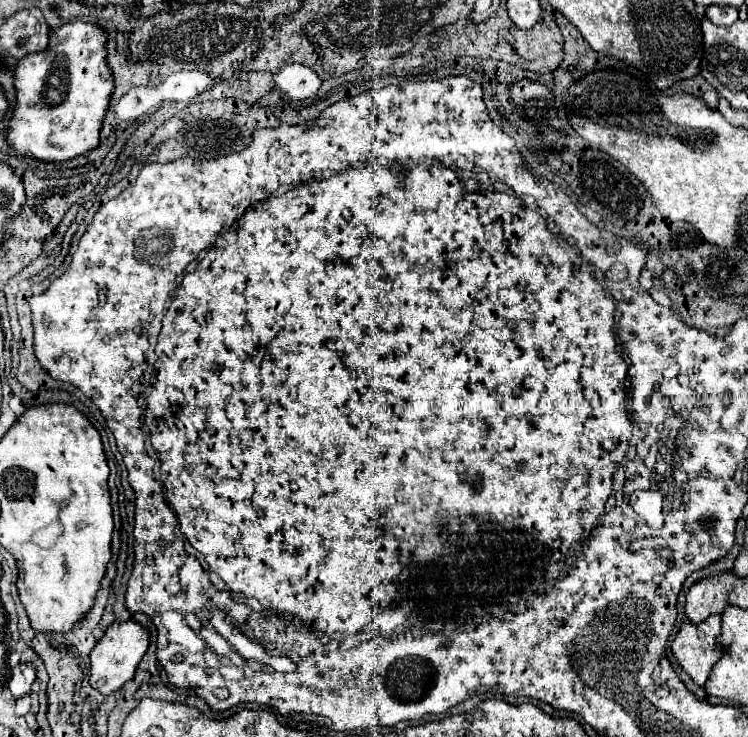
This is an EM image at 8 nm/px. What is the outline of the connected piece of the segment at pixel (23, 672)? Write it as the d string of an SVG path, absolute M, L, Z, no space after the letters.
M18 665L12 669L12 679L8 683L8 689L12 691L14 699L20 699L28 693L32 693L32 685L36 681L36 671L32 665Z

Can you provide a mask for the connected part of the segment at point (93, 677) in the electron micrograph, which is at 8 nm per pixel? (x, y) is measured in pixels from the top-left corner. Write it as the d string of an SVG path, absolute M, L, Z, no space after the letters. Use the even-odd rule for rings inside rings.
M136 621L112 623L106 629L104 637L90 651L90 685L94 689L98 689L102 695L112 695L118 689L122 689L122 685L126 681L130 681L136 673L136 667L138 667L144 651L148 649L148 637L150 637L150 631Z

